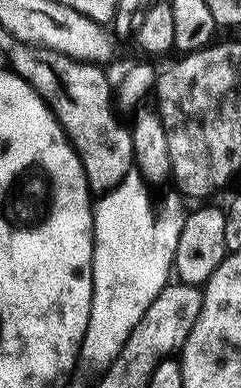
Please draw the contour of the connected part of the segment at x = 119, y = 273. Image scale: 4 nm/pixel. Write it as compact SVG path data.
M130 171L108 193L100 194L93 206L93 298L91 299L91 319L87 323L85 338L81 344L82 360L88 361L99 369L108 368L119 355L123 343L127 343L127 335L143 319L143 311L155 303L159 291L170 284L173 268L173 252L177 246L179 213L169 209L165 213L163 229L161 217L153 213L153 197L149 194L146 178L140 172Z

